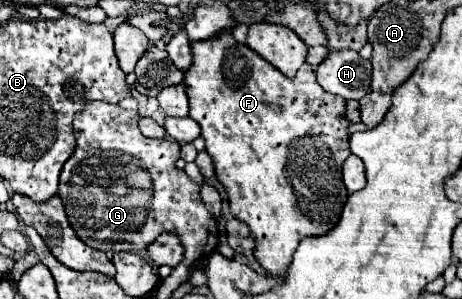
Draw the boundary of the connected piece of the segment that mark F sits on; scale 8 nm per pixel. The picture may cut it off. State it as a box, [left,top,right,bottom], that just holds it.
[184,30,350,276]

